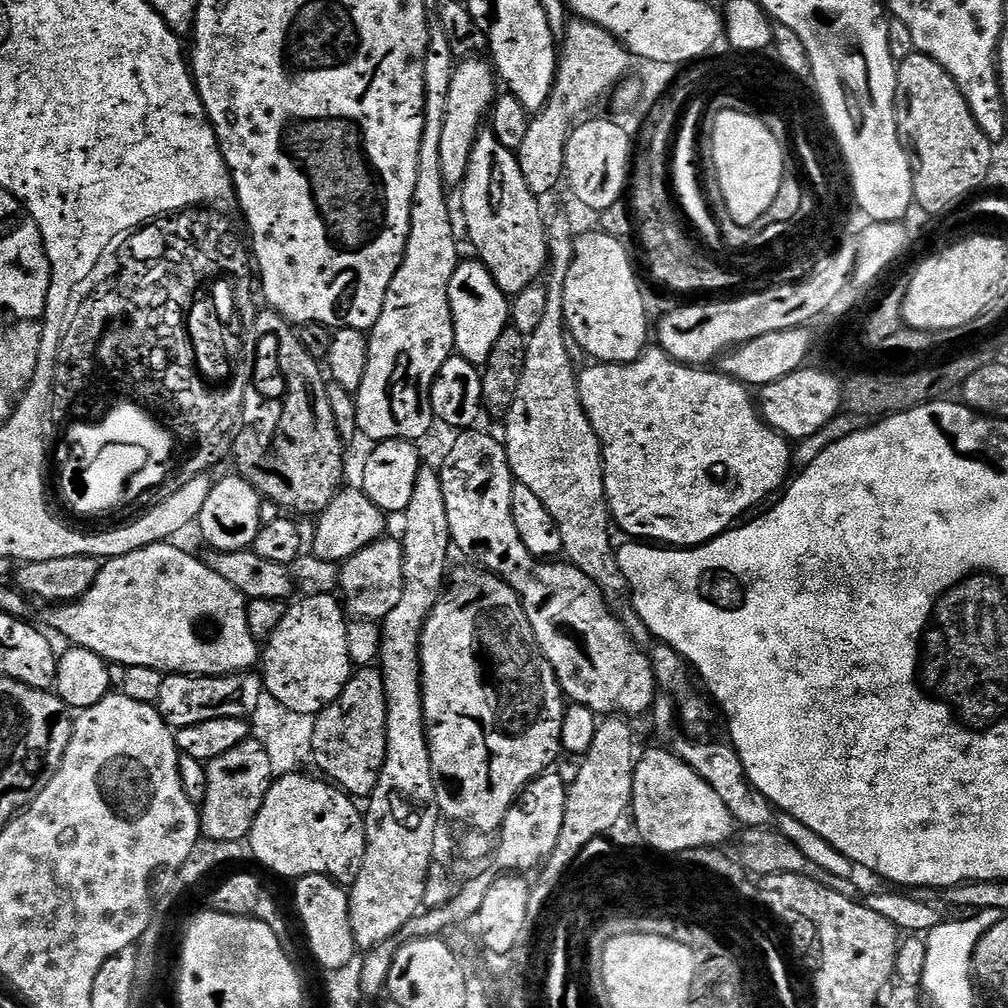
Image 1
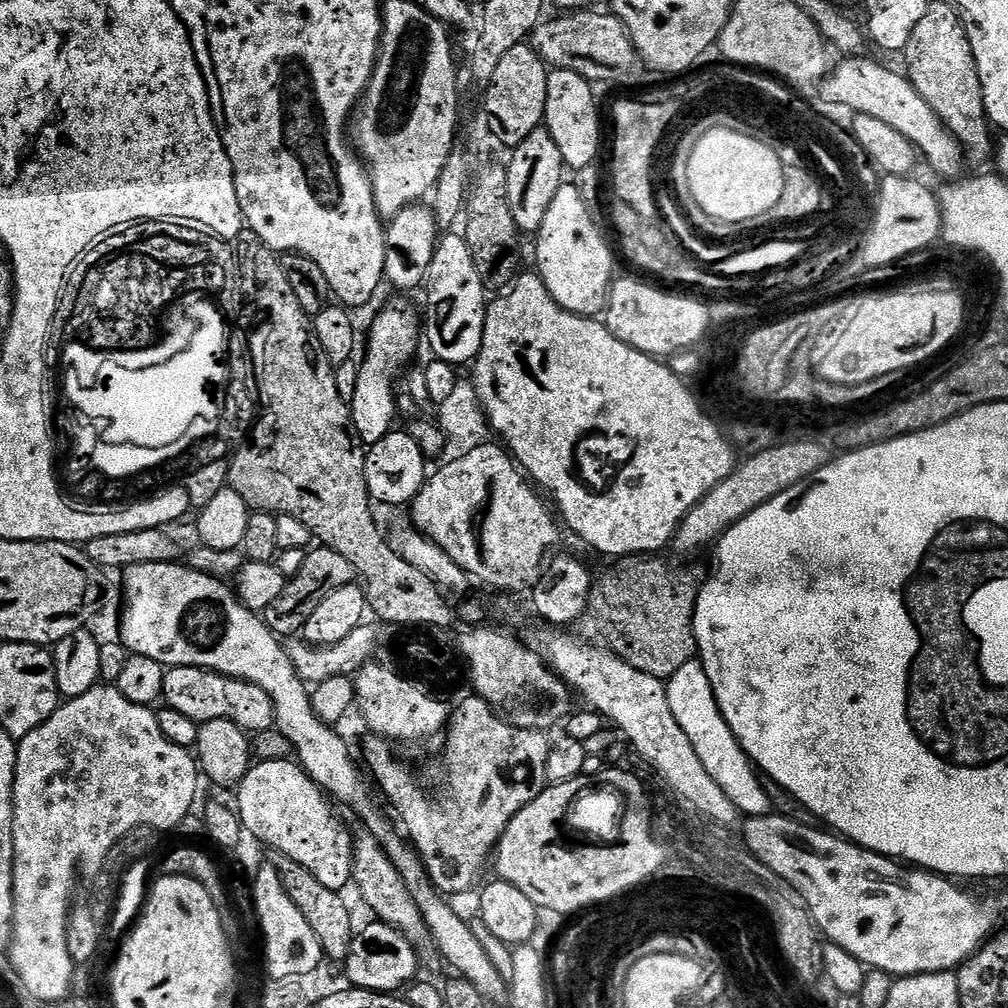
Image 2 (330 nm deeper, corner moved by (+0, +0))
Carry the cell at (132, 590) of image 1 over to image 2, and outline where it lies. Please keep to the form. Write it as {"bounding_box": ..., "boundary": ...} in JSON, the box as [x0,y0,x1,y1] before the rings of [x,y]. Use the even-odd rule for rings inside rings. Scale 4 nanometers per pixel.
{"bounding_box":[120,563,509,1002],"boundary":[[[183,563],[130,566],[123,569],[122,576],[124,576],[124,617],[120,620],[120,636],[124,639],[125,646],[129,648],[127,651],[138,656],[154,658],[154,662],[168,668],[177,668],[178,666],[207,668],[210,672],[217,672],[223,676],[238,678],[262,686],[262,690],[266,690],[266,694],[270,694],[270,698],[274,702],[276,731],[286,734],[295,759],[312,777],[313,782],[323,788],[325,793],[328,793],[335,801],[341,800],[342,803],[353,808],[360,815],[361,822],[364,823],[361,825],[368,832],[374,834],[374,838],[378,838],[378,842],[386,850],[390,862],[394,862],[398,874],[402,874],[402,880],[406,882],[414,902],[422,910],[422,916],[432,931],[439,953],[442,956],[444,954],[449,962],[457,968],[455,971],[473,983],[477,987],[478,993],[484,996],[488,1002],[502,998],[504,1000],[509,995],[509,985],[506,983],[505,973],[499,972],[494,966],[494,962],[490,962],[490,954],[486,954],[482,942],[478,942],[478,938],[474,938],[471,923],[467,919],[464,921],[447,904],[449,901],[436,891],[420,853],[416,851],[415,847],[410,846],[409,841],[401,835],[398,828],[398,833],[396,833],[395,826],[380,813],[379,806],[368,797],[368,788],[364,785],[364,780],[360,777],[355,762],[352,761],[352,752],[348,749],[347,742],[336,733],[335,727],[322,723],[318,714],[314,714],[309,685],[305,684],[304,679],[294,670],[285,645],[281,643],[276,633],[269,630],[263,619],[241,602],[239,596],[225,581],[215,580],[212,576],[196,572]]]}

